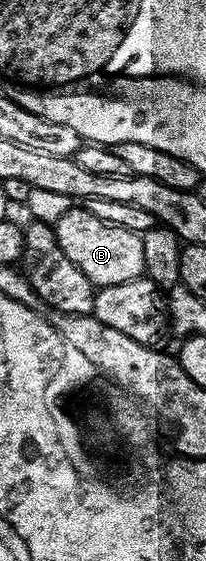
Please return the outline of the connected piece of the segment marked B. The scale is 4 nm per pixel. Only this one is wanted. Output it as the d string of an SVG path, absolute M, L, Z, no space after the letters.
M83 205L71 206L53 226L57 245L61 245L65 257L69 257L96 288L121 285L121 281L133 281L144 274L145 249L141 235L114 227L112 223L101 221L101 217L93 217Z

